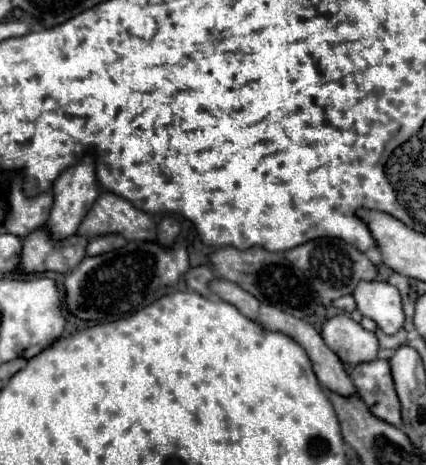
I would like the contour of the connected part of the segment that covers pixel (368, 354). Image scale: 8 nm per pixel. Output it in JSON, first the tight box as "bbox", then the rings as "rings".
{"bbox":[321,314,379,364],"rings":[[[345,314],[329,318],[321,328],[321,336],[343,364],[363,364],[377,358],[379,340],[375,332],[367,332]]]}

